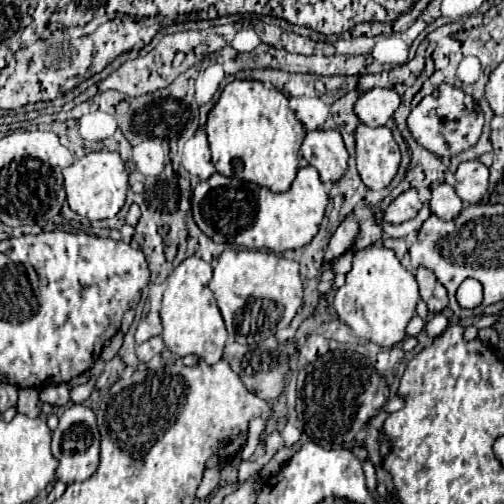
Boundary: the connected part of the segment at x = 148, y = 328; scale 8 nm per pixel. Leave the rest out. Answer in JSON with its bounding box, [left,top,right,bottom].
[135,312,163,344]

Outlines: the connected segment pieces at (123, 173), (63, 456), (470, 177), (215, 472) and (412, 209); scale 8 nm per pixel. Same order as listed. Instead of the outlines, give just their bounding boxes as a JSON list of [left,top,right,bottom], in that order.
[[63,150,129,220],[51,404,99,484],[455,160,489,204],[197,468,219,498],[383,188,421,224]]

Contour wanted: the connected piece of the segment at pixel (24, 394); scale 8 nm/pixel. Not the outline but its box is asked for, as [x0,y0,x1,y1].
[17,388,41,416]

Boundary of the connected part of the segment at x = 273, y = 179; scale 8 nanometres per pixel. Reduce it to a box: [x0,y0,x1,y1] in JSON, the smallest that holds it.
[207,80,305,192]

